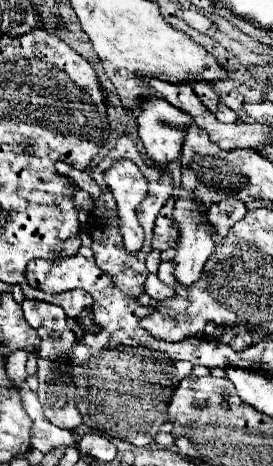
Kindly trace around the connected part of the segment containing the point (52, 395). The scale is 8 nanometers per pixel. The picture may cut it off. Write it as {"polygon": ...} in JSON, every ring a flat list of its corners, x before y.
{"polygon":[[25,300,23,314,27,324,33,330,37,330,41,338,41,346,37,352,37,380,39,380,37,396,39,396,39,402,43,404,45,416,59,428,67,428,67,430,77,428,81,424,81,414,77,410,77,400,75,400,77,388,73,384,71,370,67,366,67,362,71,360,71,346,75,344,75,334,67,324,67,314,63,312,63,308,47,302,39,302,39,300]]}

